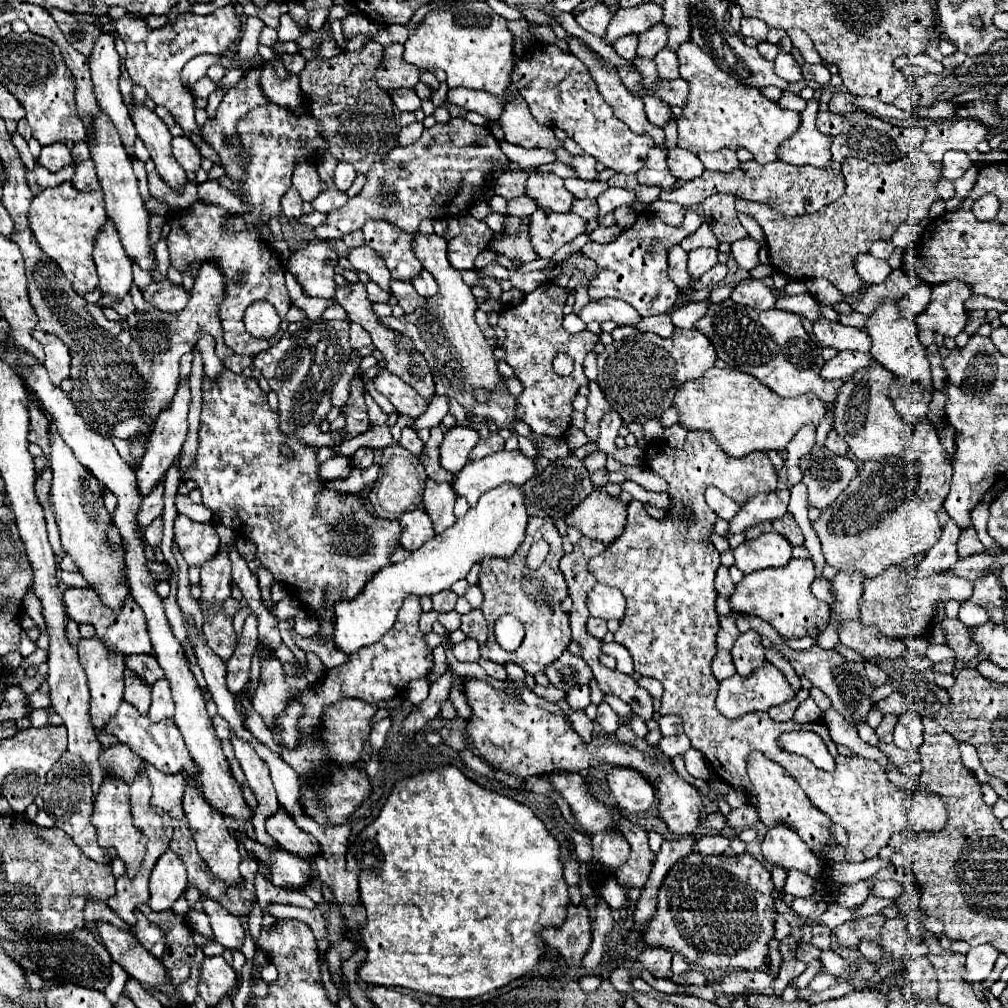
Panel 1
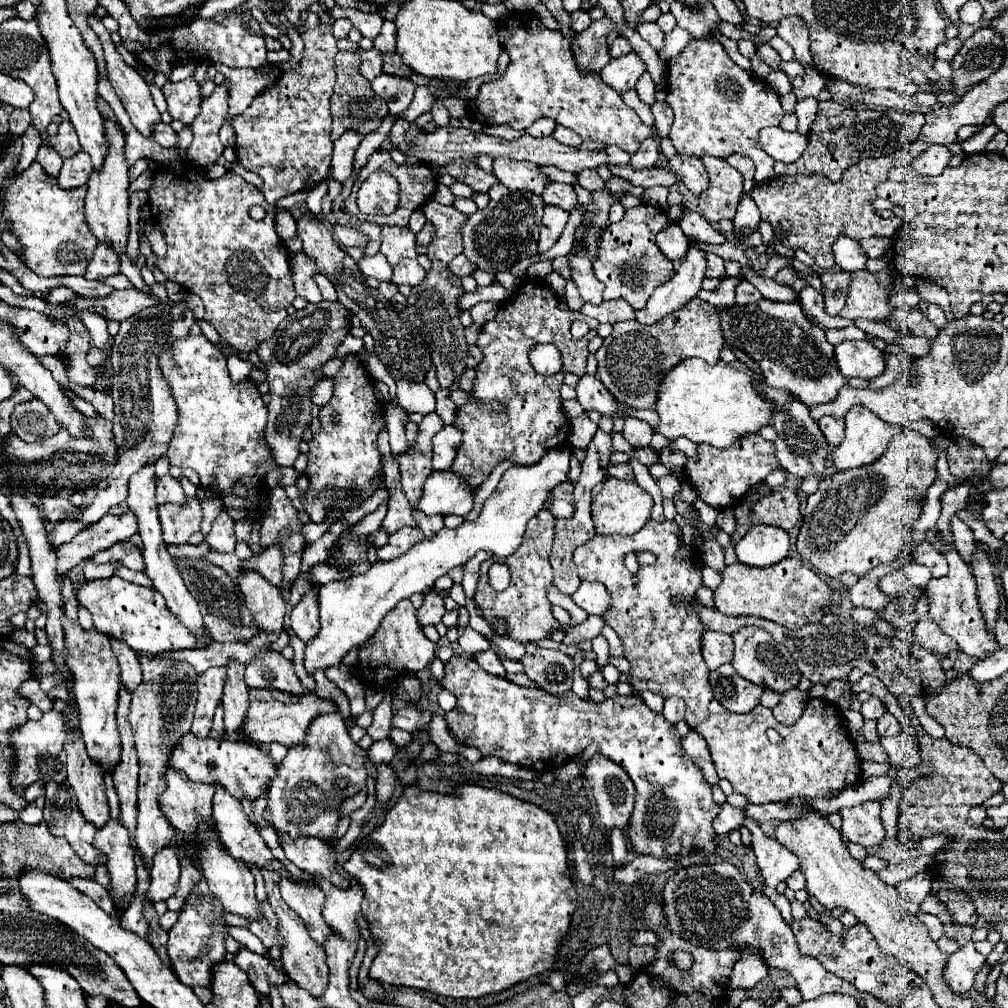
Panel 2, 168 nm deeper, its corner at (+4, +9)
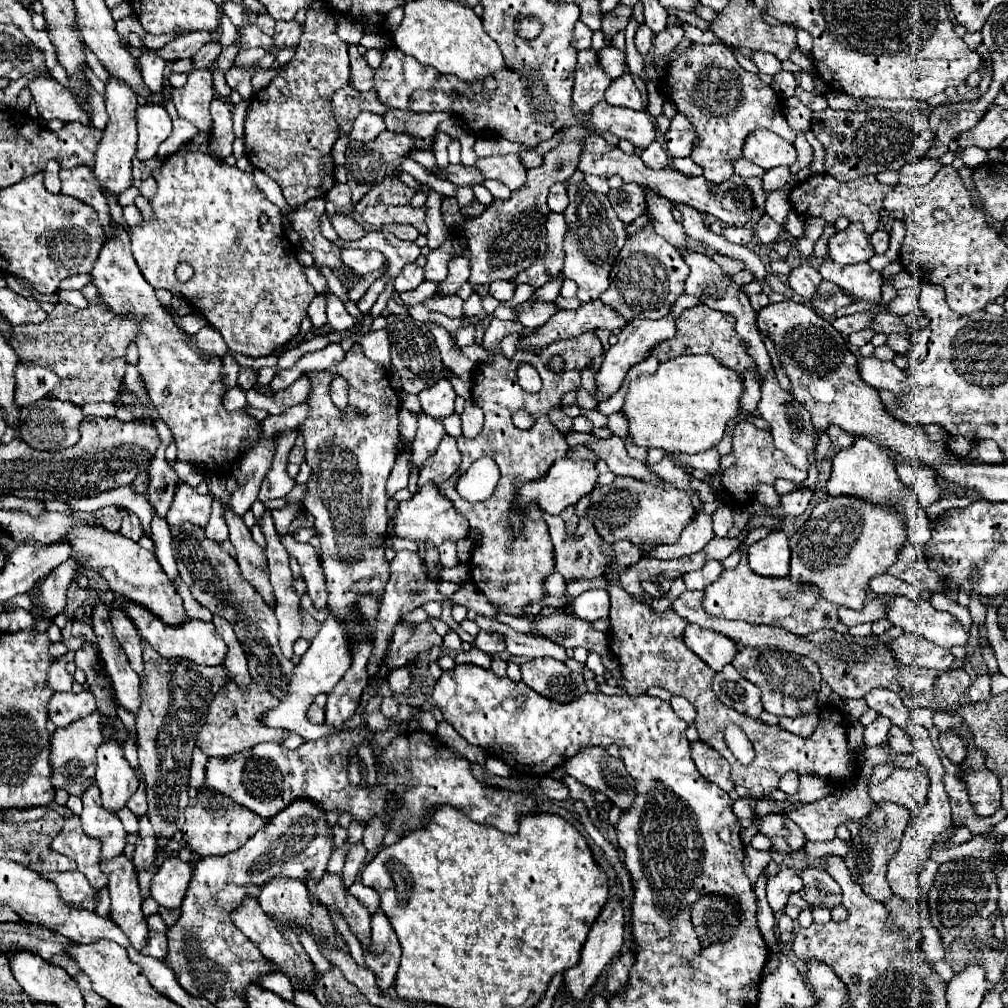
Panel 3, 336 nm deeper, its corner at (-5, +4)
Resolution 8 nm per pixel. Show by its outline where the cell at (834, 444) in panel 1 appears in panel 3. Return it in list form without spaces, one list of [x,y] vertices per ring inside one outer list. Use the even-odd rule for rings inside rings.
[[[828,426],[826,434],[828,434],[830,442],[832,442],[836,448],[840,448],[840,450],[842,450],[842,448],[850,448],[852,442],[854,442],[854,436],[852,436],[850,432],[838,428],[838,426]]]

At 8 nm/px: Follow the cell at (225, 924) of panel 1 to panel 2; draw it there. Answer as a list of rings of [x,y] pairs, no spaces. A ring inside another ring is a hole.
[[[243,945],[235,953],[235,963],[249,975],[249,981],[253,983],[253,987],[259,989],[265,995],[269,995],[269,983],[281,985],[287,979],[281,971],[271,967],[271,963],[269,963],[269,959],[265,955],[251,953]]]

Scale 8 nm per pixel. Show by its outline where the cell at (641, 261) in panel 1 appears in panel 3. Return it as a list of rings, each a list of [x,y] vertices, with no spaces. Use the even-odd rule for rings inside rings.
[[[648,224],[638,234],[630,236],[624,248],[618,252],[618,258],[610,272],[610,286],[600,294],[600,300],[612,306],[626,322],[646,318],[658,320],[670,314],[676,298],[684,294],[684,280],[688,276],[688,266],[674,246],[670,246],[662,236],[654,232],[654,226]]]

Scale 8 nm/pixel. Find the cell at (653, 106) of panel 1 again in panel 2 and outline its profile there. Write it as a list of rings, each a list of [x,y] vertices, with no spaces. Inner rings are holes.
[[[655,101],[651,105],[651,111],[655,115],[655,131],[659,137],[667,137],[669,135],[669,127],[673,123],[673,109],[669,107],[669,103],[661,103],[661,101]]]

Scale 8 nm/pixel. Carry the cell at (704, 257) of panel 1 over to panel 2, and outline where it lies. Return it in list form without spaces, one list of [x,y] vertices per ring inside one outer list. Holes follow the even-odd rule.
[[[691,247],[677,273],[665,285],[655,289],[645,309],[635,311],[635,319],[645,325],[653,325],[671,311],[681,309],[689,299],[699,293],[705,277],[705,263],[707,259],[701,247]]]

